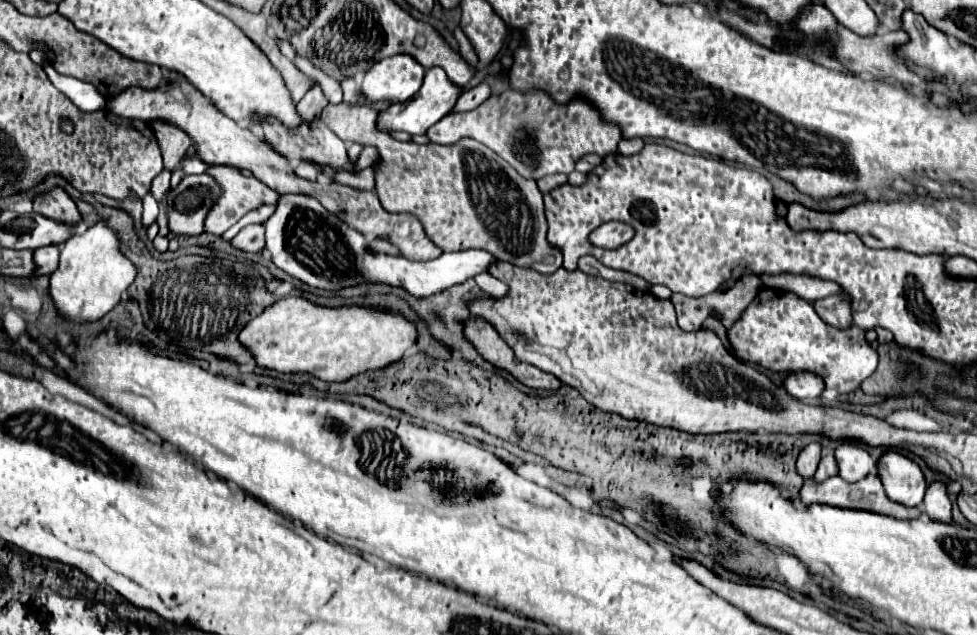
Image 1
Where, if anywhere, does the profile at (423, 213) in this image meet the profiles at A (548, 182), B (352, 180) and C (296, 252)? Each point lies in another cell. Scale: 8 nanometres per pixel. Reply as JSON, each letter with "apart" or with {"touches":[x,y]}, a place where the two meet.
{"A":{"touches":[539,187]},"B":{"touches":[373,178]},"C":{"touches":[472,248]}}

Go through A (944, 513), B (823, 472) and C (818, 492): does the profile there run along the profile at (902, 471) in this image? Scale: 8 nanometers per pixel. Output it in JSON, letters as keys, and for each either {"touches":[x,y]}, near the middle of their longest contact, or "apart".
{"A":{"touches":[923,496]},"B":"apart","C":{"touches":[892,498]}}

